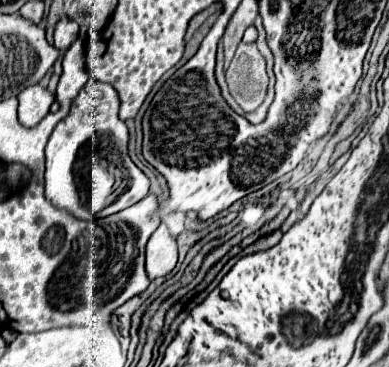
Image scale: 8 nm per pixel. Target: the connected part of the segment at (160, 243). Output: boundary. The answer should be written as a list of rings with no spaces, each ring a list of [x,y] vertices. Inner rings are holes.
[[[162,222],[146,244],[146,272],[148,272],[148,278],[154,280],[158,276],[166,276],[168,272],[172,272],[176,262],[178,262],[176,238],[168,232],[168,226]]]

